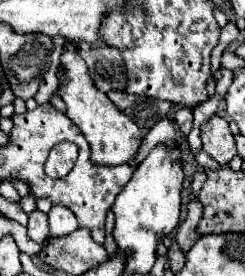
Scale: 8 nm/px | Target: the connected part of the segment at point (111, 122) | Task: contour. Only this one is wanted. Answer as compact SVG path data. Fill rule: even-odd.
M73 44L65 46L65 52L61 56L61 68L65 68L65 76L59 74L61 78L61 88L59 94L63 102L67 104L67 116L79 126L83 136L87 138L91 146L91 162L97 166L119 166L127 164L133 160L139 152L143 132L137 128L133 120L127 120L111 100L103 92L99 92L87 72L87 66L83 64L83 58L79 56L77 48Z

